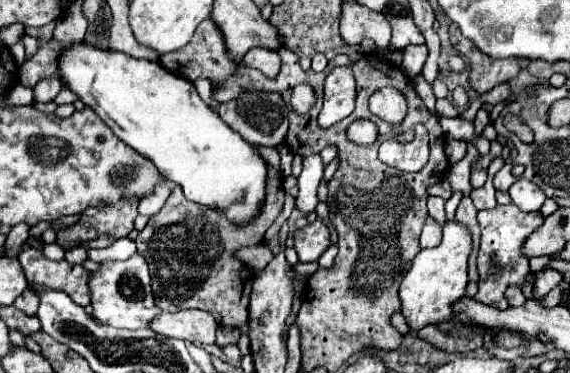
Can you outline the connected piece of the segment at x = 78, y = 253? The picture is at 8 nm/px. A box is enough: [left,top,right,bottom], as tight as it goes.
[66,246,88,264]

